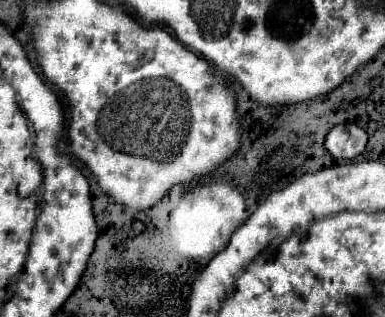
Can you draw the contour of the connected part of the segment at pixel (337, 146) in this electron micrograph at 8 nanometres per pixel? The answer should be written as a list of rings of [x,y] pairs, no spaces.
[[[355,123],[337,125],[329,131],[325,147],[335,159],[355,159],[367,147],[367,133]]]

